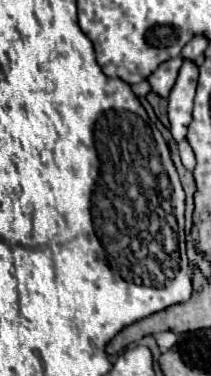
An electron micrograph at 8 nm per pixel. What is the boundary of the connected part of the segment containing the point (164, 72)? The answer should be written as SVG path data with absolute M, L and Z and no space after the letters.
M177 56L173 60L167 60L165 64L161 64L161 68L157 68L157 72L153 72L153 76L149 76L149 82L153 86L153 92L157 92L159 96L167 98L175 80L177 80L177 74L179 74L179 68L181 68L183 60Z

